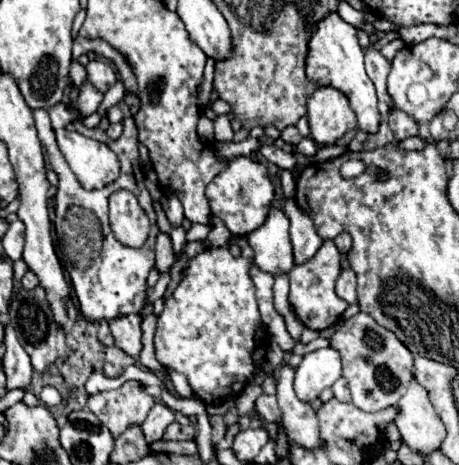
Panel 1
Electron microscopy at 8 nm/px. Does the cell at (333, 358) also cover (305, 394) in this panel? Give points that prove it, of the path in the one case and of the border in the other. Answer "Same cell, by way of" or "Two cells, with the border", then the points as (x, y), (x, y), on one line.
Same cell, by way of (316, 376)

